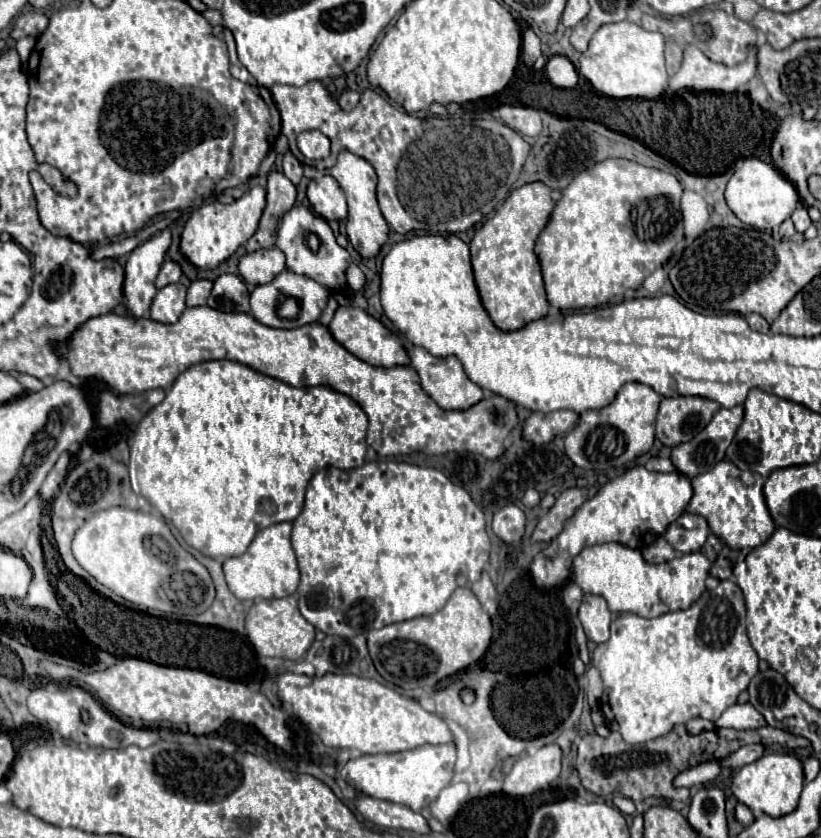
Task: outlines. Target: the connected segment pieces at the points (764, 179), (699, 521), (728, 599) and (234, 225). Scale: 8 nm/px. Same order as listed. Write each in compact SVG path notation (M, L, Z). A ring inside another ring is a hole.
M747 157L735 161L733 175L725 187L725 201L743 223L759 231L771 231L791 217L793 209L799 205L799 195L793 183L783 177L773 165L763 163L755 157Z
M683 513L677 521L673 521L665 531L665 541L673 545L679 553L695 553L703 547L705 539L709 535L709 525L705 517Z
M721 581L717 585L717 589L713 591L705 591L689 609L685 611L673 611L673 613L663 613L659 617L653 617L653 619L645 619L645 617L639 617L635 613L623 613L619 617L613 619L611 623L611 637L609 641L605 643L599 643L593 651L593 657L591 657L591 665L599 671L601 675L601 681L603 681L603 691L609 699L609 705L611 705L611 711L613 711L613 717L615 717L615 723L617 723L617 731L621 733L621 737L627 741L627 743L645 743L645 741L653 741L657 737L665 737L665 733L669 733L673 729L673 725L677 723L687 723L689 719L693 717L701 717L701 719L709 719L709 721L717 721L717 717L731 705L731 703L737 703L737 697L743 689L747 689L749 681L757 675L757 663L759 663L759 657L755 653L755 649L751 647L749 643L749 637L745 633L745 599L743 599L743 593L741 589L731 583L731 581Z
M253 185L249 191L245 191L243 197L239 197L231 205L211 203L199 207L185 223L181 235L181 253L201 269L213 269L219 263L223 263L229 255L237 251L239 245L243 245L255 233L257 223L265 209L265 195L267 195L265 187Z

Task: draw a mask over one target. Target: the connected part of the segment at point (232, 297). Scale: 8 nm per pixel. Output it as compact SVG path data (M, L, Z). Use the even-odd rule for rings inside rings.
M221 275L209 295L209 307L219 311L249 313L249 291L241 277Z

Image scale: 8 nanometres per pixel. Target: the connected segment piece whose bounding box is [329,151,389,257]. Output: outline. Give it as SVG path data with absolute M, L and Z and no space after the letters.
M341 151L337 155L337 163L329 169L329 175L335 177L347 197L347 205L349 205L349 221L347 221L347 237L351 241L351 245L355 247L355 251L361 257L375 257L381 249L381 245L387 241L387 223L381 215L381 209L377 205L377 195L375 195L375 187L377 187L377 173L373 169L373 165L369 161L365 161L363 157L351 153L351 151Z

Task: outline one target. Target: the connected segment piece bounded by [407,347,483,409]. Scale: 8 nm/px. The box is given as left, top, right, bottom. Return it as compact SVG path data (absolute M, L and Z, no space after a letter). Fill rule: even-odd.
M411 347L407 353L409 353L409 359L411 359L411 367L419 375L421 387L425 389L425 393L429 393L429 397L433 397L433 401L441 409L467 409L467 407L471 407L471 405L475 405L477 401L483 399L481 387L475 385L465 375L463 365L455 355L451 355L451 357L435 357L435 355L427 353L421 347Z

